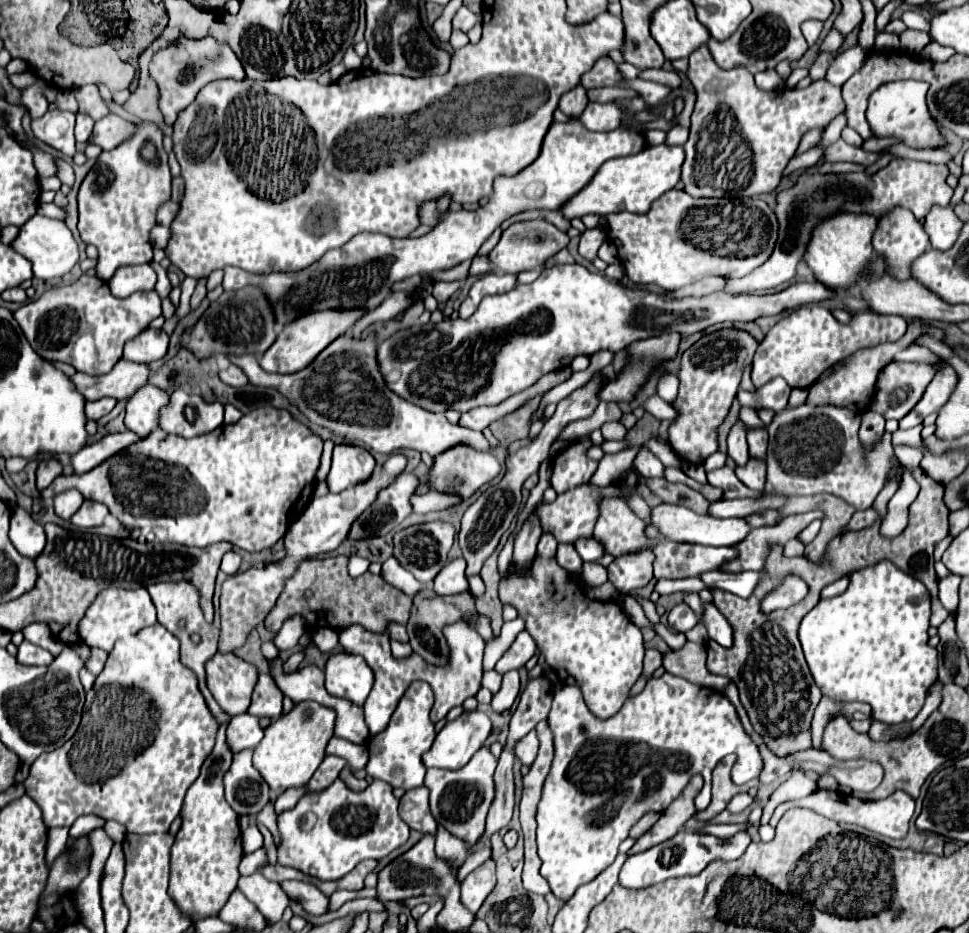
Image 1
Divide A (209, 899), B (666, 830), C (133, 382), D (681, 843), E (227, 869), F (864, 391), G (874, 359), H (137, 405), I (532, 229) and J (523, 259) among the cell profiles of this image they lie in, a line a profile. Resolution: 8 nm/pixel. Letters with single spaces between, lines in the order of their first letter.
A E
B
C
D
F G
H
I J

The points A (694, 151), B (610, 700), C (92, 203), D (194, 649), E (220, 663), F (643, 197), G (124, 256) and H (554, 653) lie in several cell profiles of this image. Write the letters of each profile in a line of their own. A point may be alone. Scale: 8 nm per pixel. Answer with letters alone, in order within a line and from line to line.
A
B H
C G
D
E
F

